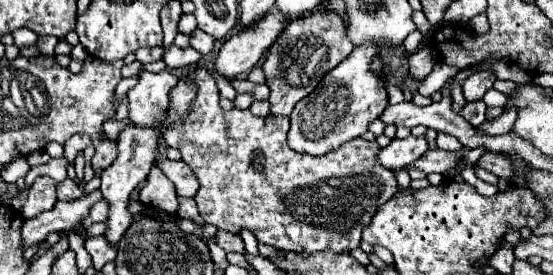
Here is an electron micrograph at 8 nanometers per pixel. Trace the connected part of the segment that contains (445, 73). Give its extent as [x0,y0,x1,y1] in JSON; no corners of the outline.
[417,63,461,97]

